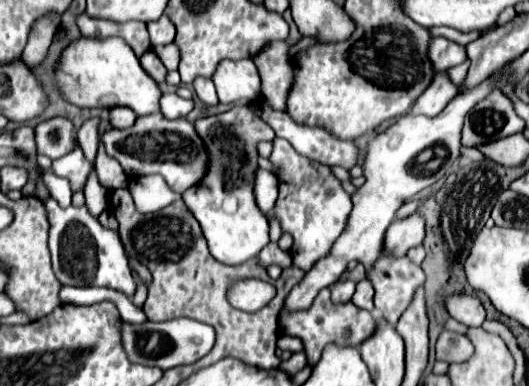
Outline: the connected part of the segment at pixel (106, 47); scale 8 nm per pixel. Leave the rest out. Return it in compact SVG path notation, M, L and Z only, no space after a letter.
M80 37L68 43L54 69L54 81L64 101L76 107L130 107L136 115L150 115L160 111L160 89L154 79L140 67L134 51L120 41Z

